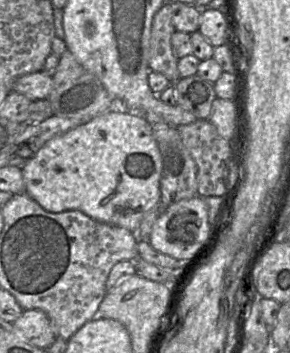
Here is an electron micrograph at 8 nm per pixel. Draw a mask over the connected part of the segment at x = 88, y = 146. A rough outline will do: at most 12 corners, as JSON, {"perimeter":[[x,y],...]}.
{"perimeter":[[108,110],[21,169],[52,213],[131,232],[160,200],[148,122]]}

